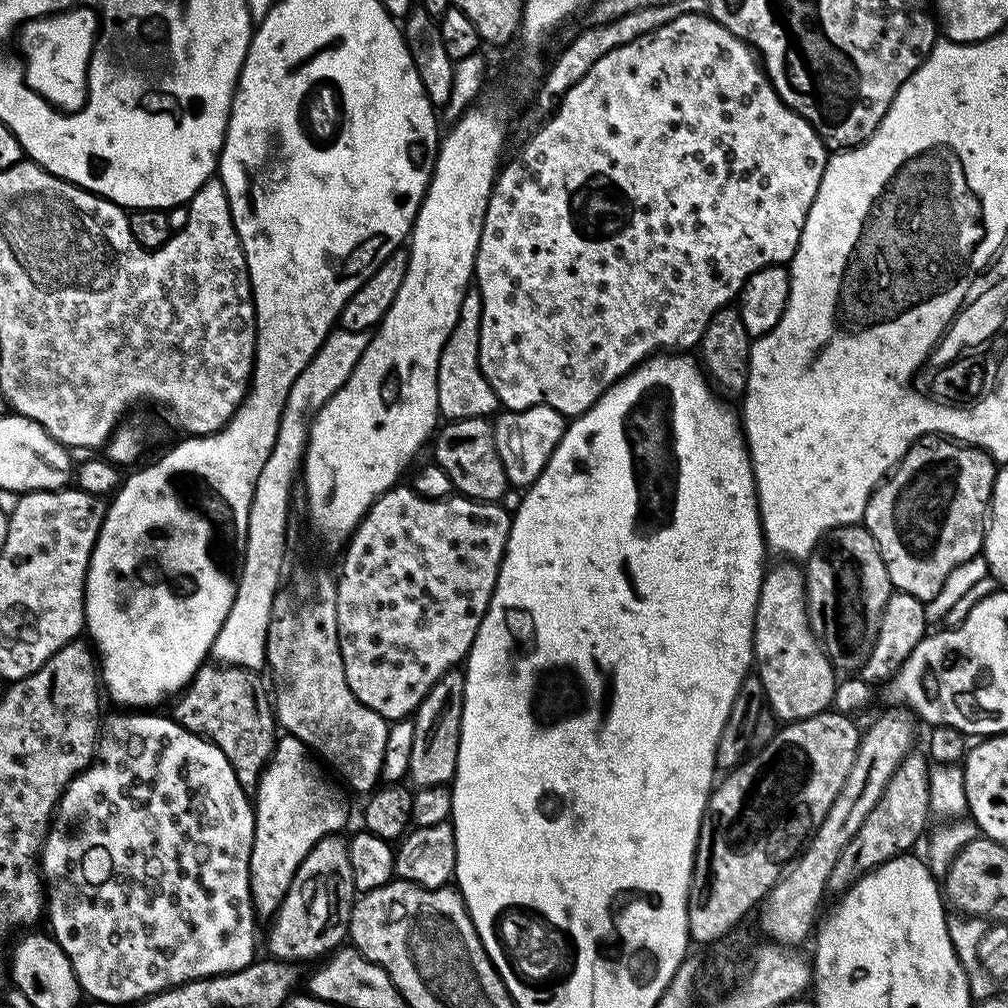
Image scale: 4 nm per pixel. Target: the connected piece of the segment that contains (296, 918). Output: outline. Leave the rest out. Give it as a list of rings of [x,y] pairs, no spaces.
[[[339,835],[323,836],[312,847],[310,854],[306,854],[302,866],[298,866],[282,906],[270,920],[272,929],[268,932],[268,948],[275,959],[315,961],[327,957],[345,943],[358,893],[350,870],[348,846],[340,839]]]

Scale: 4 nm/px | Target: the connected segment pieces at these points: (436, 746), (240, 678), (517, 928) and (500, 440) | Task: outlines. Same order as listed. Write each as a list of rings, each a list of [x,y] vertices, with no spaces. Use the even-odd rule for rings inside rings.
[[[459,667],[451,668],[426,694],[414,713],[414,746],[410,750],[407,779],[417,789],[451,785],[458,766],[458,746],[462,734],[462,710],[466,682]]]
[[[205,662],[187,688],[175,697],[176,705],[170,709],[172,719],[183,728],[218,746],[218,750],[226,754],[226,762],[234,766],[238,782],[249,794],[255,793],[278,739],[274,704],[260,678],[260,672],[251,672],[249,668],[230,668]]]
[[[512,908],[512,916],[504,922],[504,928],[500,934],[506,938],[506,942],[500,946],[500,957],[507,967],[507,973],[512,977],[522,978],[525,987],[533,988],[554,988],[557,990],[560,982],[568,976],[572,976],[577,965],[572,962],[572,940],[570,932],[562,926],[558,926],[554,920],[546,920],[542,928],[538,928],[536,910],[526,910],[526,908]]]
[[[539,404],[521,412],[501,411],[495,417],[494,427],[496,449],[502,458],[509,485],[513,489],[527,490],[542,474],[550,454],[558,446],[566,427],[566,418],[550,406]]]

